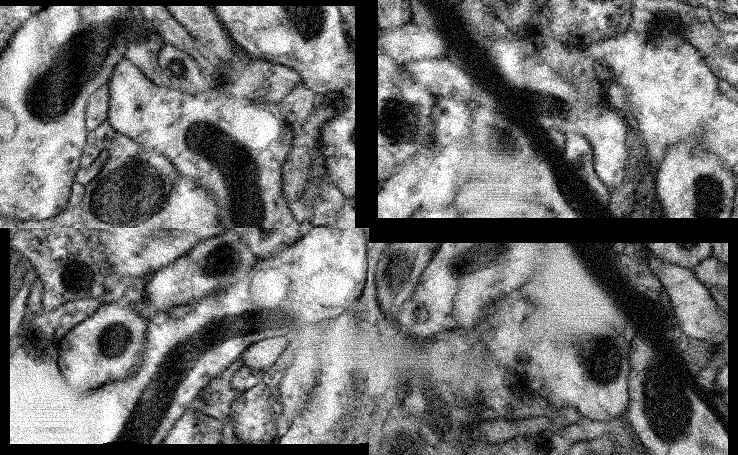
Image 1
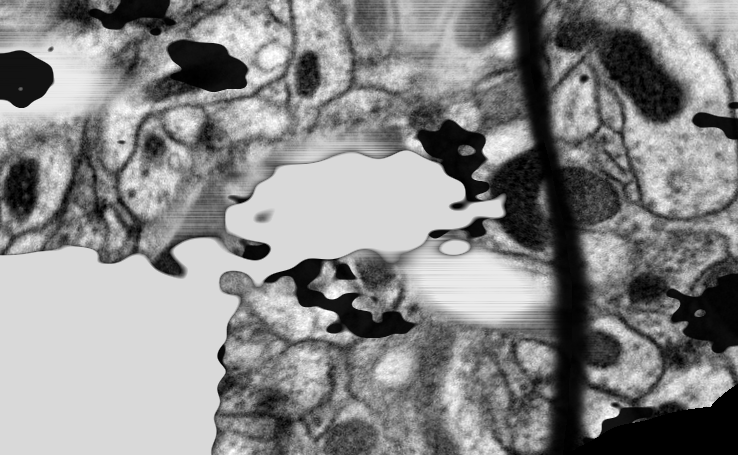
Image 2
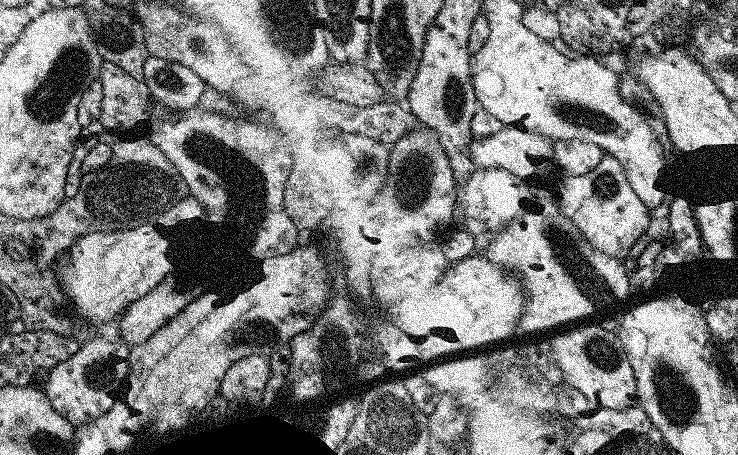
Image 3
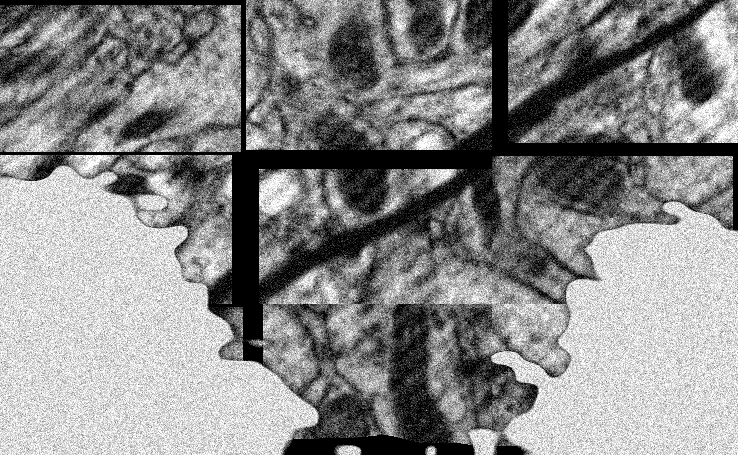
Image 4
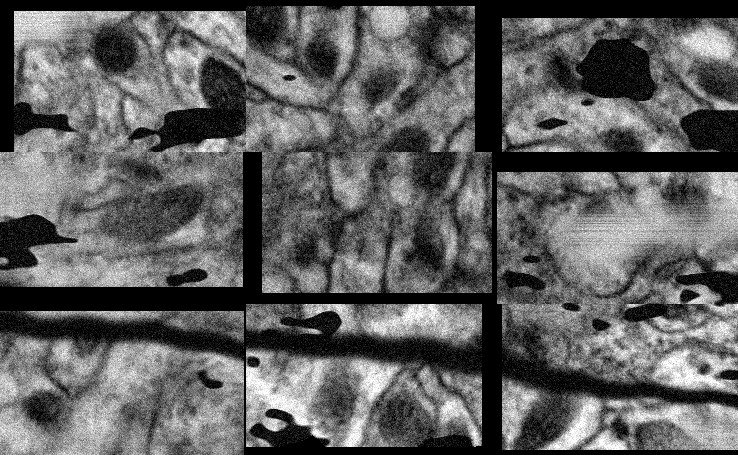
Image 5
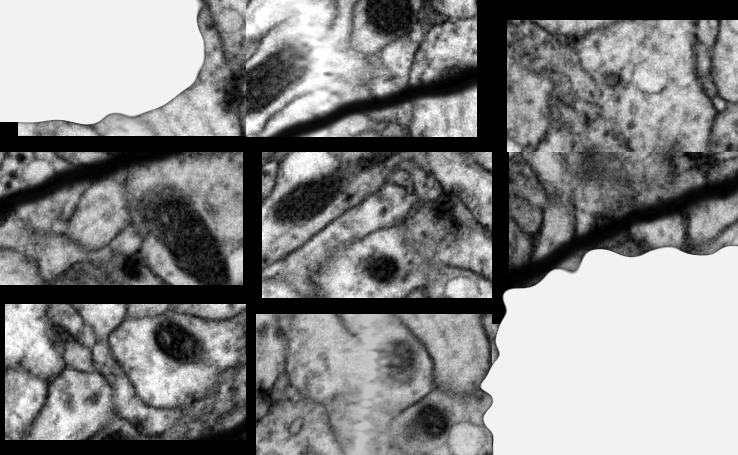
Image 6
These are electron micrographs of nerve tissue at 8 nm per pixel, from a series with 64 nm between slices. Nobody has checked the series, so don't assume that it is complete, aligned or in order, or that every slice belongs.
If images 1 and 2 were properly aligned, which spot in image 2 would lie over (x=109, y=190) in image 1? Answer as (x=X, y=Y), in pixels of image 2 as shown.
(x=596, y=192)

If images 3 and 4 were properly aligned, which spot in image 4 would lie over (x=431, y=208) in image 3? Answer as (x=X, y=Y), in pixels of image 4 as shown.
(x=349, y=208)

